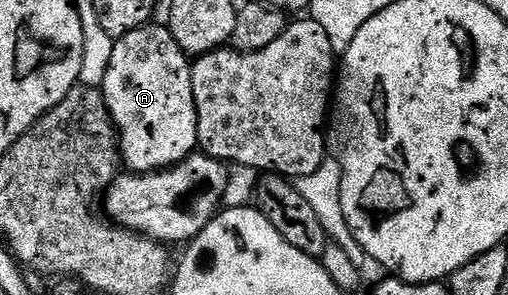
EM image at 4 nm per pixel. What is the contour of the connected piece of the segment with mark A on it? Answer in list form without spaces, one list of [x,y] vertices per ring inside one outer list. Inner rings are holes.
[[[165,25],[141,26],[136,28],[136,32],[128,32],[128,36],[115,41],[112,61],[108,64],[108,72],[104,75],[100,89],[110,118],[114,121],[120,158],[127,171],[152,174],[156,170],[167,170],[199,149],[191,65],[191,59],[180,48],[180,44],[176,44],[172,32]]]

